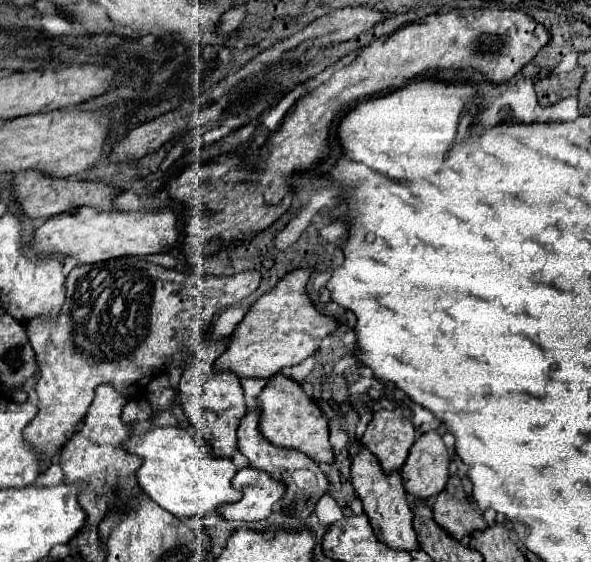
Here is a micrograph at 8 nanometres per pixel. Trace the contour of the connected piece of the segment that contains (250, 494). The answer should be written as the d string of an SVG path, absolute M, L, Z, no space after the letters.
M243 468L231 480L233 488L241 490L241 500L219 506L217 512L225 520L235 522L257 522L271 514L271 506L283 496L283 484L265 476L265 472L255 472L253 468Z

